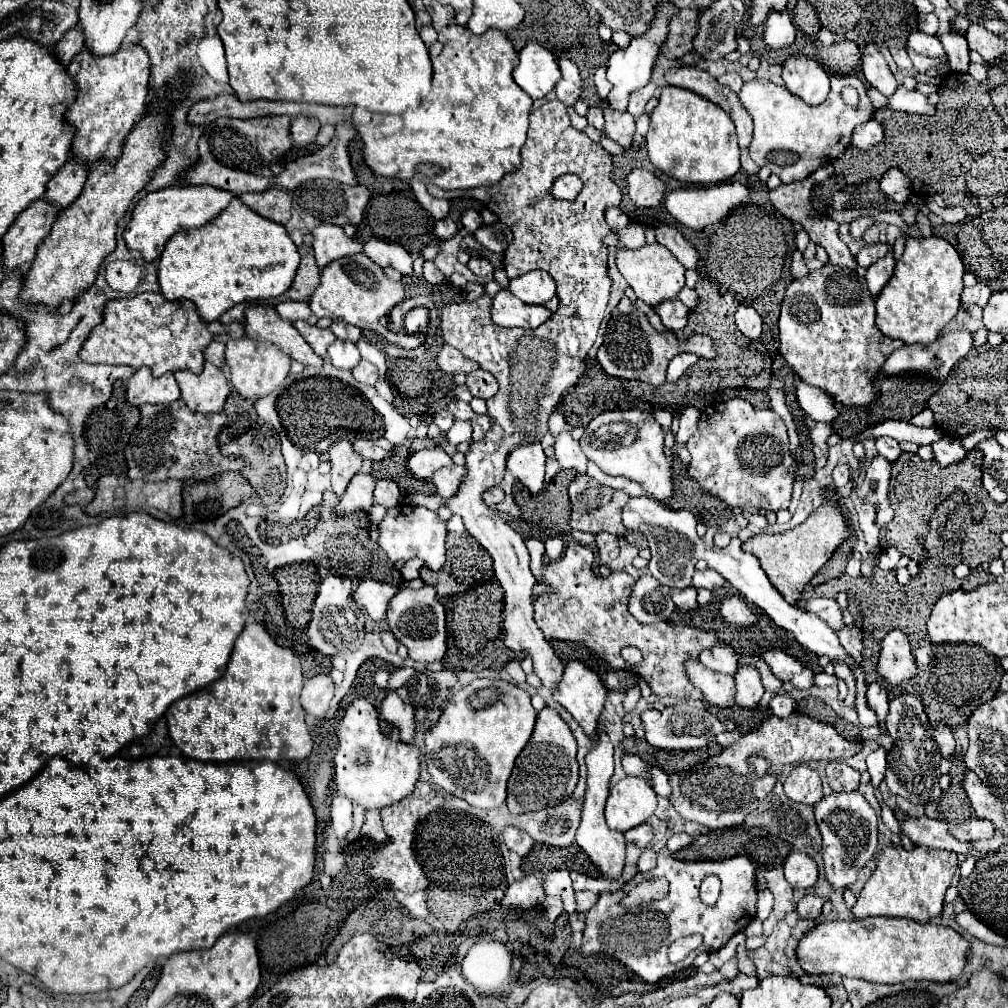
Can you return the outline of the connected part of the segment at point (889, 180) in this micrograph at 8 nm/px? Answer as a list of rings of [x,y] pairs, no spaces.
[[[889,169],[881,179],[881,191],[892,201],[902,204],[912,194],[911,181],[899,169]]]

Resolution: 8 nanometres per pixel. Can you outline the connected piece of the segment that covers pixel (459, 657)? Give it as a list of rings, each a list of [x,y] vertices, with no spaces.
[[[447,533],[446,562],[441,571],[421,567],[421,579],[437,587],[439,601],[447,611],[447,653],[443,667],[459,671],[495,669],[501,671],[509,661],[519,659],[517,653],[505,647],[503,637],[503,589],[493,573],[491,557],[469,533]]]

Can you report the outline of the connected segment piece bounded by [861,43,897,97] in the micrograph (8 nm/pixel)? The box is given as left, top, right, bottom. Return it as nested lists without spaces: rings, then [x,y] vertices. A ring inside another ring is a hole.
[[[873,43],[865,47],[861,67],[863,67],[863,75],[871,87],[881,91],[885,97],[891,97],[895,93],[897,81],[895,81],[891,69],[887,65],[883,53]]]

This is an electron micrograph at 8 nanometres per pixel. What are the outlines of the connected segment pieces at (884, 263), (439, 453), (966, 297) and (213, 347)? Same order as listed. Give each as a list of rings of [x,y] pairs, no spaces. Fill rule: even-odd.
[[[889,253],[889,257],[883,257],[881,261],[875,261],[867,273],[865,273],[865,279],[867,279],[867,285],[869,285],[869,291],[871,291],[871,297],[877,299],[877,295],[881,293],[881,289],[887,285],[887,281],[891,279],[893,275],[893,267],[895,267],[895,259],[893,259],[893,253]]]
[[[439,447],[426,448],[409,458],[409,470],[417,479],[428,480],[441,467],[453,465],[451,457]]]
[[[977,283],[975,287],[965,287],[961,293],[961,307],[969,311],[971,305],[979,305],[981,309],[987,305],[991,289],[985,283]]]
[[[213,341],[207,349],[205,349],[205,359],[217,367],[225,367],[225,343]]]

